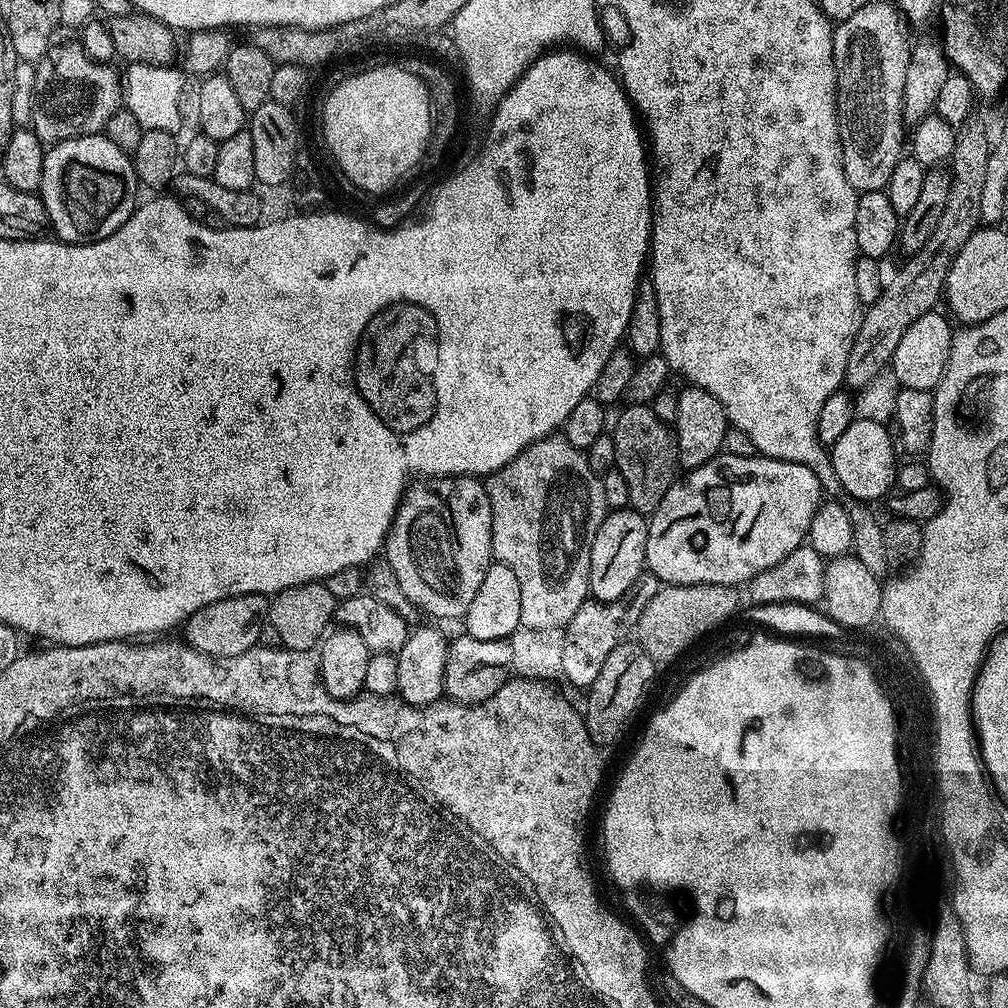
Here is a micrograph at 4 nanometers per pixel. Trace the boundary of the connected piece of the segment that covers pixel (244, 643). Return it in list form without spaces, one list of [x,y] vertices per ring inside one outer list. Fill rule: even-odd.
[[[242,594],[210,602],[210,606],[202,606],[202,610],[198,610],[190,619],[184,621],[183,643],[202,654],[214,656],[217,660],[234,658],[259,645],[262,626],[268,623],[269,603],[269,597],[258,594]]]

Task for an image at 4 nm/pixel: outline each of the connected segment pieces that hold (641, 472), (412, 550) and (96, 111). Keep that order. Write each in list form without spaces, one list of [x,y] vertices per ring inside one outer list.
[[[629,403],[627,407],[610,428],[616,455],[615,471],[626,478],[626,487],[630,490],[628,507],[651,517],[678,479],[676,437],[673,429],[663,424],[648,404]]]
[[[442,476],[429,479],[427,482],[415,483],[406,493],[396,511],[396,517],[392,520],[392,529],[388,532],[388,538],[384,541],[382,549],[388,565],[394,570],[394,578],[398,578],[398,586],[402,586],[402,594],[418,606],[421,613],[437,616],[440,620],[459,621],[470,610],[470,602],[474,602],[474,594],[478,594],[478,586],[482,586],[482,578],[486,578],[486,570],[494,562],[492,554],[492,511],[490,510],[490,498],[486,494],[483,483],[474,476]]]
[[[79,43],[64,44],[61,48],[52,46],[35,65],[36,81],[32,84],[32,133],[45,144],[51,146],[61,140],[73,140],[76,136],[95,136],[103,133],[110,114],[122,104],[122,80],[115,72],[115,67],[95,64]]]

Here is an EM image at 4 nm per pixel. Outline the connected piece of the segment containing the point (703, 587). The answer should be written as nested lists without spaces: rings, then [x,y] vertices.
[[[669,584],[662,586],[646,604],[635,635],[646,654],[658,666],[672,664],[695,640],[724,624],[736,612],[740,596],[730,584]]]

